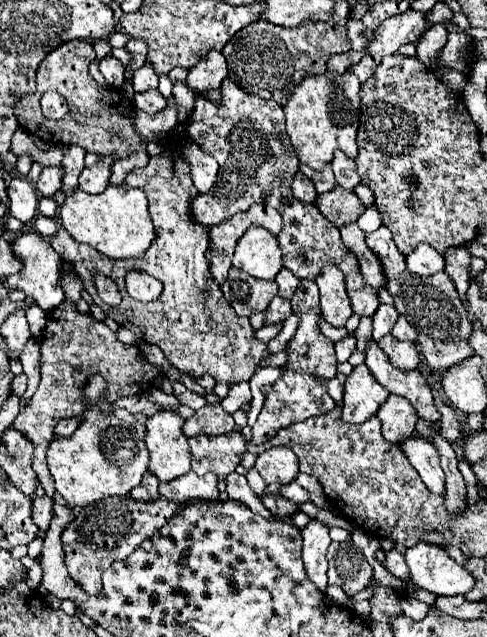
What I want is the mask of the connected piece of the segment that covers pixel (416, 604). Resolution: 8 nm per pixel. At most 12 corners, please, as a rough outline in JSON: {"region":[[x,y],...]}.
{"region":[[410,597],[402,598],[406,616],[422,620],[429,610],[426,603]]}

